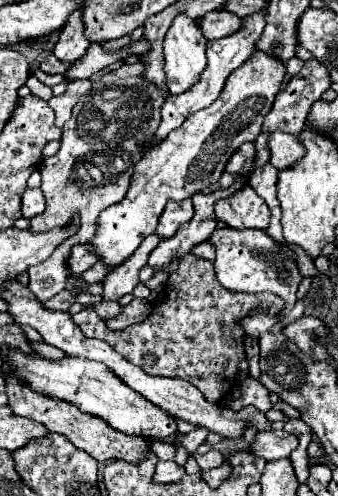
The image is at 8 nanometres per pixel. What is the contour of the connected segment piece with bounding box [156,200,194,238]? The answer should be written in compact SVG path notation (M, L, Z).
M184 200L184 202L180 202L180 204L168 204L166 210L164 210L162 216L160 216L156 234L162 236L162 238L174 236L174 232L176 232L186 220L190 220L192 214L194 214L192 200Z

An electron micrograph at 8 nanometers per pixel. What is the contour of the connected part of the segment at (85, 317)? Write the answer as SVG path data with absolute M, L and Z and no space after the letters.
M194 254L180 260L178 270L172 272L165 285L166 298L156 302L152 314L146 316L142 324L132 324L130 328L114 332L108 330L104 320L90 310L78 312L74 322L88 338L108 342L118 354L140 366L146 374L190 380L206 400L218 402L230 394L238 378L238 364L246 360L246 332L240 320L250 316L254 308L278 316L284 308L282 298L274 294L230 292L218 284L212 264Z

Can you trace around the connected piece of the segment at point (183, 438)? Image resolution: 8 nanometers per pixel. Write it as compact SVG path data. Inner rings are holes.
M196 428L194 432L188 432L188 434L176 434L174 446L182 446L188 454L194 454L196 448L206 440L206 436L208 436L206 428Z

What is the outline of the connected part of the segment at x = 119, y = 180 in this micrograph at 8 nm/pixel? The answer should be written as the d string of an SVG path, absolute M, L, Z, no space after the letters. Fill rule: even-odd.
M112 74L102 76L102 80L92 84L92 90L84 94L74 110L72 118L62 128L62 146L58 154L42 162L42 192L46 196L46 210L30 218L30 232L48 232L50 228L62 228L78 216L80 226L70 240L62 242L42 264L28 268L28 288L38 296L38 300L50 300L62 292L72 278L68 272L66 258L70 258L70 248L90 242L96 236L98 216L110 204L124 200L134 166L142 156L138 156L138 144L148 142L158 124L160 108L168 94L158 92L150 80L142 76L136 78L116 78ZM76 170L90 170L90 184L86 184Z

